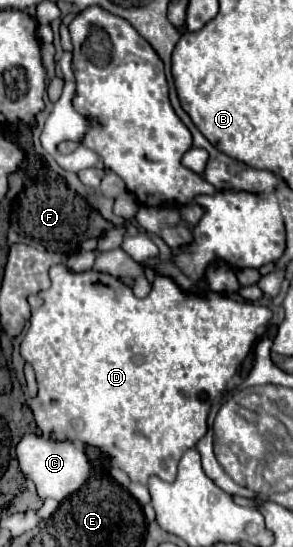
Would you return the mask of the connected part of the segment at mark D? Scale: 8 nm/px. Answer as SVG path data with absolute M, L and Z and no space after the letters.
M56 264L50 268L50 280L52 280L52 286L46 292L40 292L40 296L44 298L44 306L40 306L38 310L32 310L30 326L20 346L22 358L32 364L36 372L36 380L38 380L38 396L28 402L34 412L38 428L42 430L42 434L50 438L66 438L66 440L78 440L82 444L98 446L110 458L110 464L124 470L134 482L146 484L146 478L150 478L150 474L158 474L162 480L172 482L176 478L176 468L184 450L194 448L196 442L206 434L208 430L206 418L208 418L208 410L212 402L222 392L222 388L226 388L228 380L236 374L238 364L242 364L242 360L254 347L261 321L269 320L271 311L259 304L240 302L240 300L234 300L230 296L222 296L216 292L208 292L206 296L184 294L170 278L162 278L162 276L154 278L152 290L146 298L136 298L132 290L122 282L108 284L108 282L102 282L100 278L100 282L88 284L88 272L74 274L66 270L62 264Z

